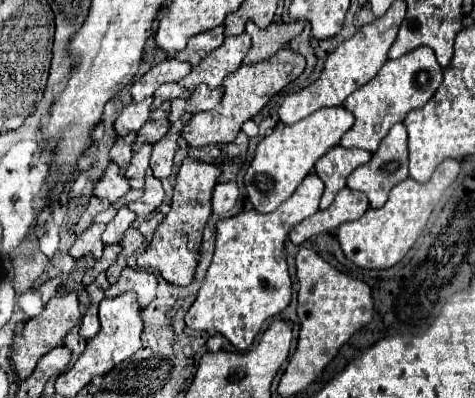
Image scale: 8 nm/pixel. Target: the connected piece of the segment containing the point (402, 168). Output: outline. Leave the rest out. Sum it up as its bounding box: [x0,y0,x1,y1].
[347,123,407,207]

